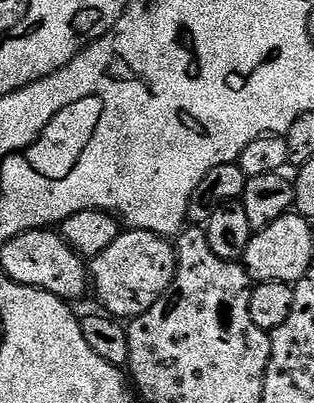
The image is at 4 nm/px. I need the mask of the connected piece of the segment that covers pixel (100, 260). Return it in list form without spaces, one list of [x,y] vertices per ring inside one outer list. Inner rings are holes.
[[[124,230],[102,254],[91,257],[90,288],[96,291],[96,300],[107,315],[131,322],[146,314],[176,277],[176,250],[173,241],[146,230]]]

